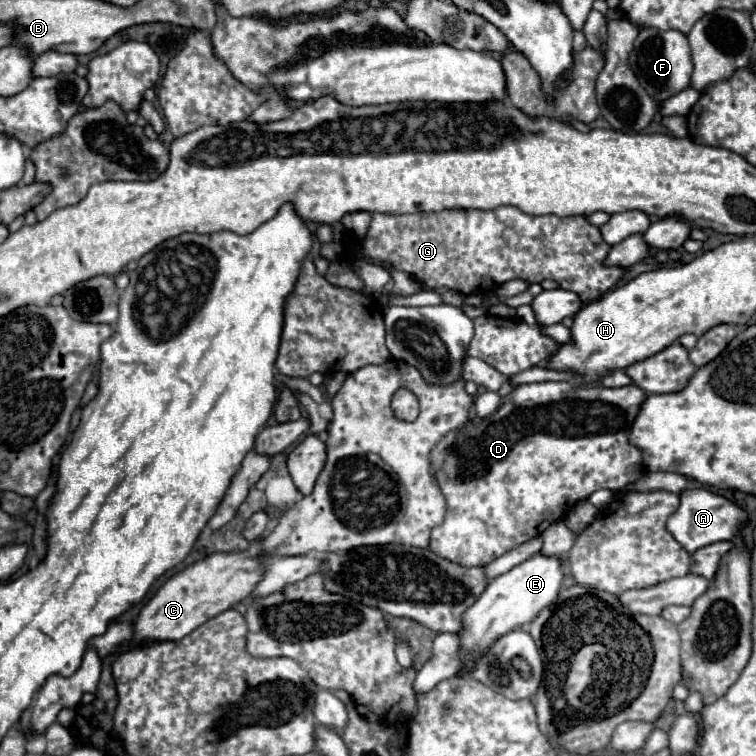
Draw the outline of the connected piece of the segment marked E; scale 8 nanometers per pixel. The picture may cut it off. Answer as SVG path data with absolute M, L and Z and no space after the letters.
M534 553L514 569L498 575L490 581L486 591L480 595L480 599L466 611L462 617L464 631L460 635L460 649L464 649L464 663L470 667L472 661L490 647L498 635L504 635L506 631L518 629L524 623L532 621L542 607L548 607L558 597L558 591L562 587L564 571L562 571L562 557L560 555L544 555Z

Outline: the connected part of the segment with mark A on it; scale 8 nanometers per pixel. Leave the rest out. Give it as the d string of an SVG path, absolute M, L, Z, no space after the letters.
M686 489L680 493L680 507L674 515L670 515L666 527L668 531L678 539L678 543L682 543L682 547L686 547L688 553L694 553L696 549L716 543L716 541L736 541L744 529L744 525L748 525L748 513L738 507L734 501L716 495L708 489Z

